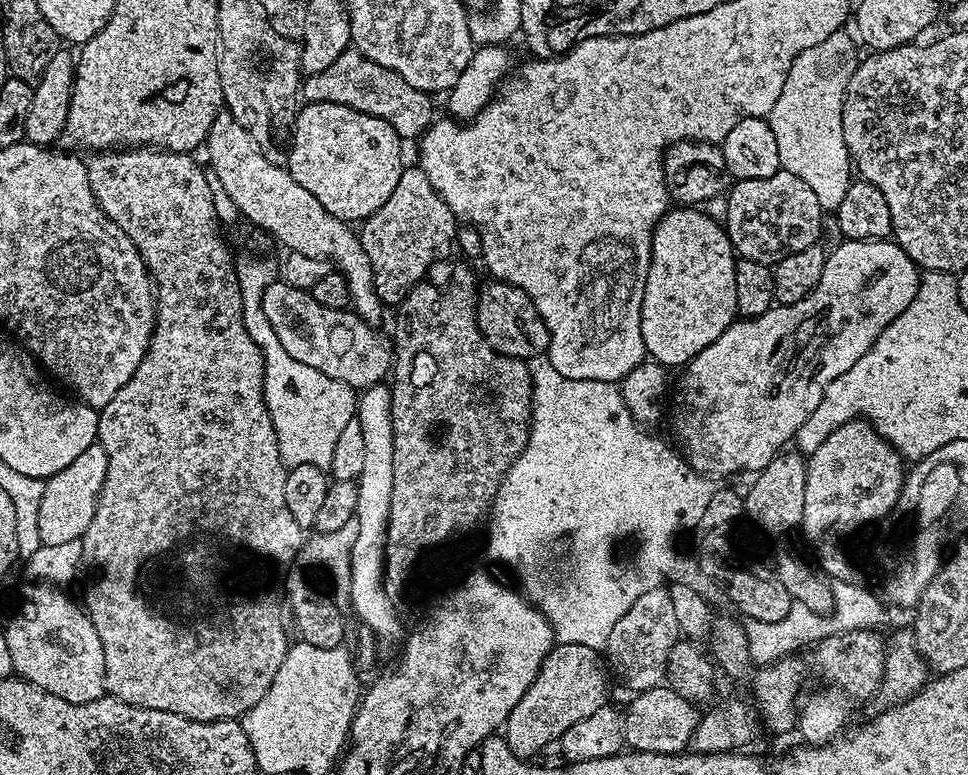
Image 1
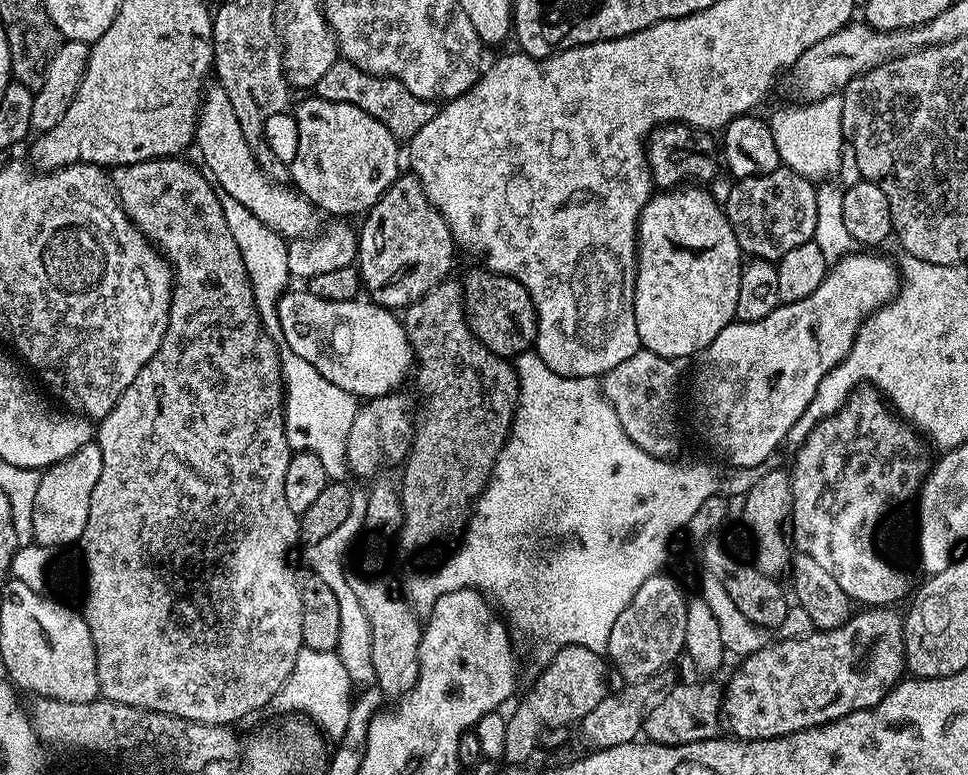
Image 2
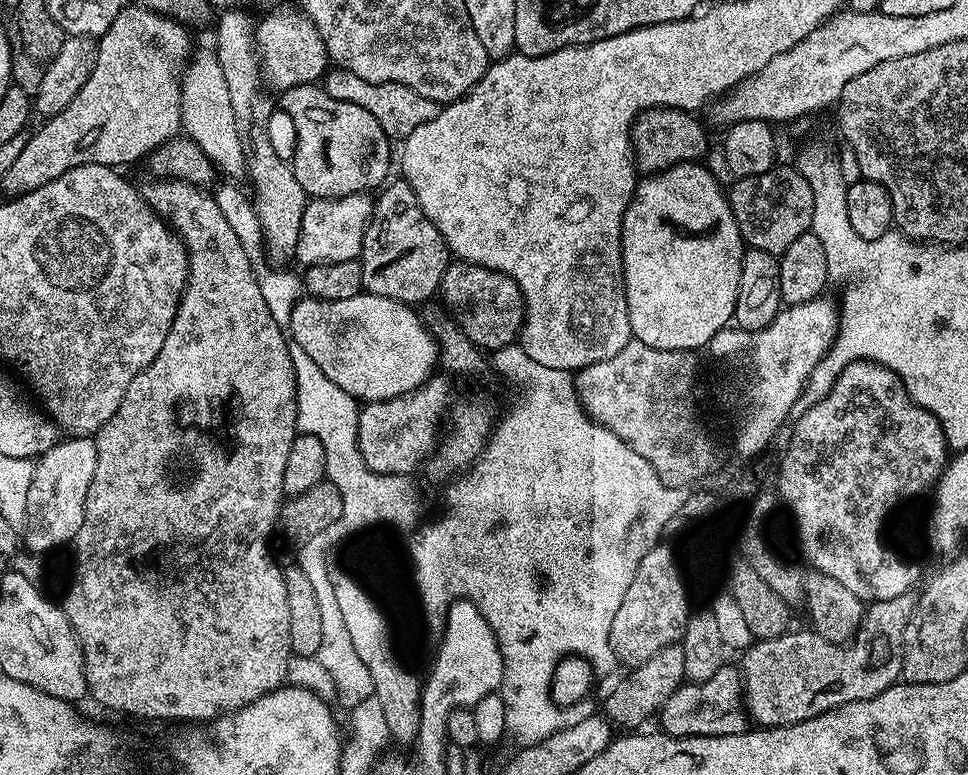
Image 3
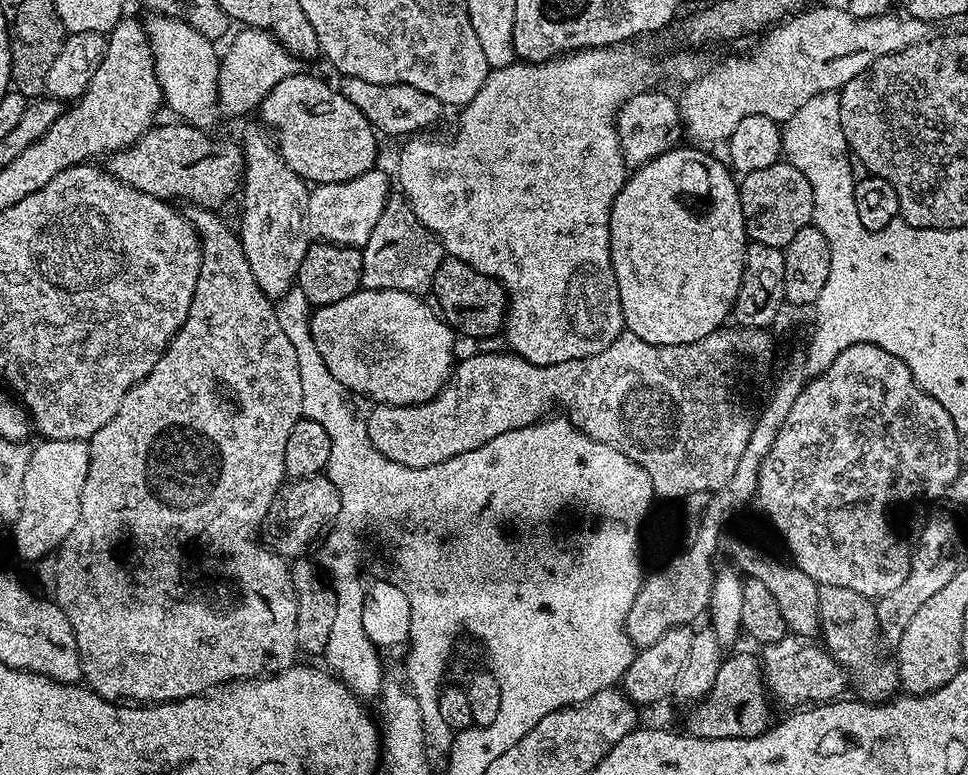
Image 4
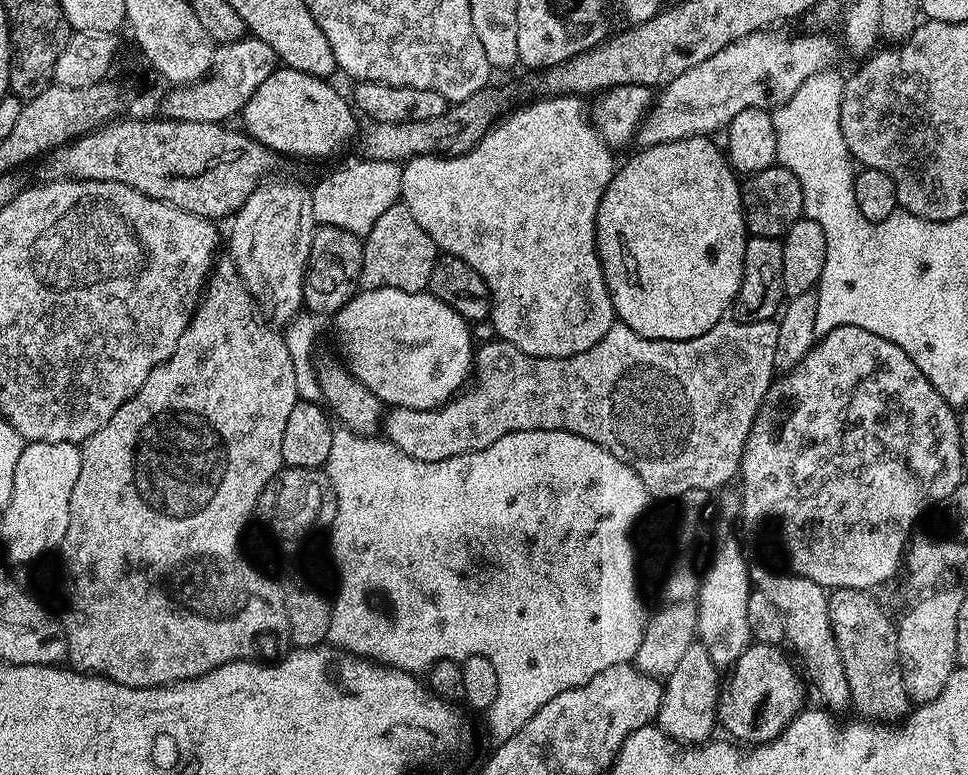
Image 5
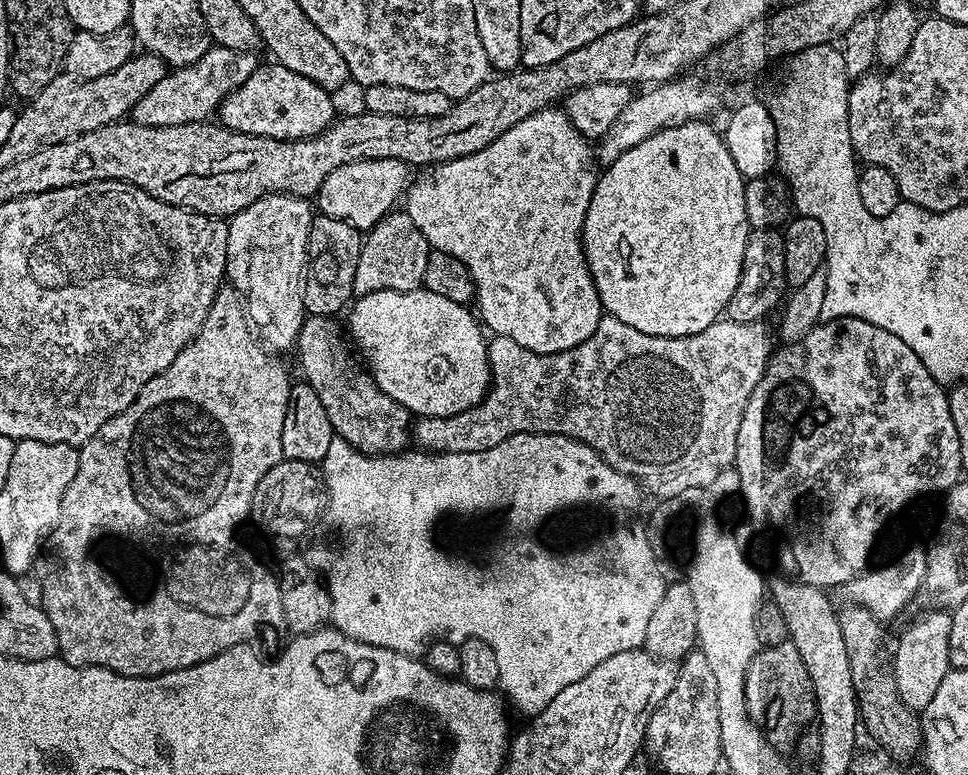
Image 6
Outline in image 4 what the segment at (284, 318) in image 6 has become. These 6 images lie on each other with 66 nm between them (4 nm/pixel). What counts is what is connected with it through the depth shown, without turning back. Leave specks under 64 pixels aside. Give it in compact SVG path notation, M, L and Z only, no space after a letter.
M250 124L242 132L240 138L241 152L244 155L244 171L242 173L242 220L238 235L243 246L246 260L254 273L258 286L271 300L278 300L294 286L302 260L310 247L310 237L304 220L304 210L309 204L309 185L307 181L294 174L281 158L277 147L270 144L267 131L259 124Z

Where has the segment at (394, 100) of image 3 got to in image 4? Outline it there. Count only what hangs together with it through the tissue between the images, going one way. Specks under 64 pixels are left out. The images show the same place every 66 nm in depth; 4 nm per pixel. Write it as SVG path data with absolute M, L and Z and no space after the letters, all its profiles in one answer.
M349 76L341 79L338 84L338 91L362 114L366 114L368 121L372 123L377 133L388 136L411 137L413 134L420 134L423 128L428 128L431 124L436 124L440 120L440 115L446 112L446 105L434 94L426 94L426 90L414 90L414 86L405 84L379 84L378 82L366 82L362 78Z

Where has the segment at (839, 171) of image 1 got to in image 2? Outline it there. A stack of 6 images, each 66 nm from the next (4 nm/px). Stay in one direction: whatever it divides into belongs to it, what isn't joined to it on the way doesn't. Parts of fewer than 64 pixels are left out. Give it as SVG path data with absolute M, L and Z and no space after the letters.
M833 94L824 97L823 100L810 100L799 102L800 104L788 104L785 108L777 110L770 116L772 133L774 134L774 146L778 146L781 165L796 171L813 182L824 182L835 174L840 168L840 159L846 156L846 141L842 130L842 102L840 96Z

